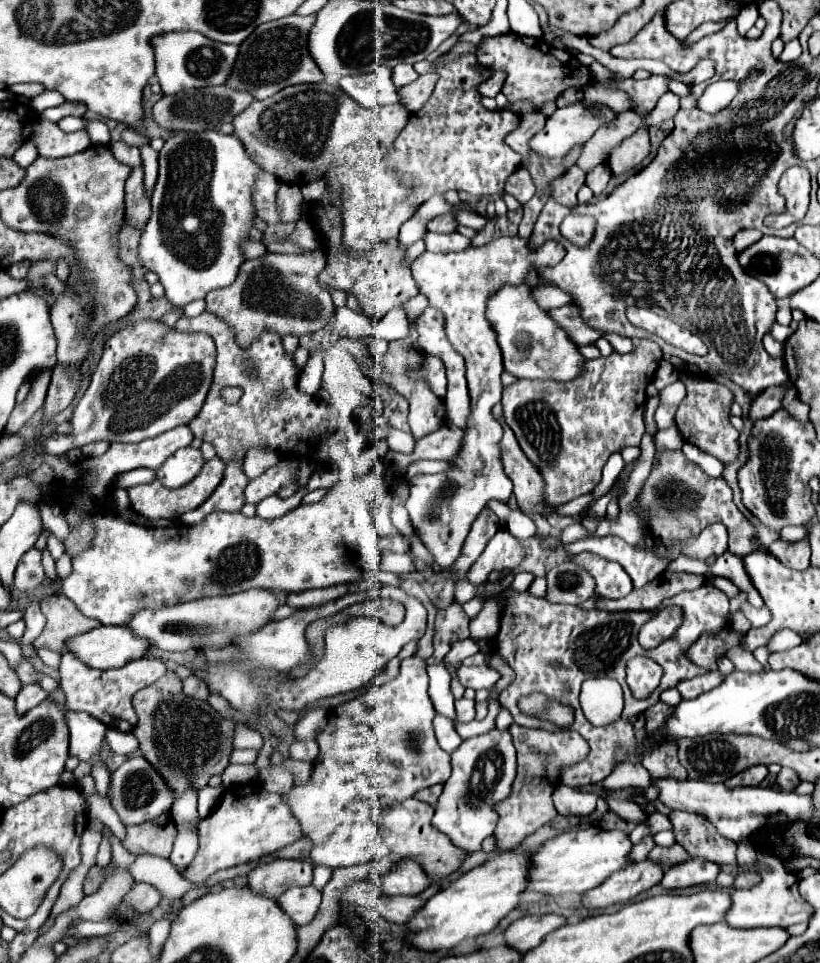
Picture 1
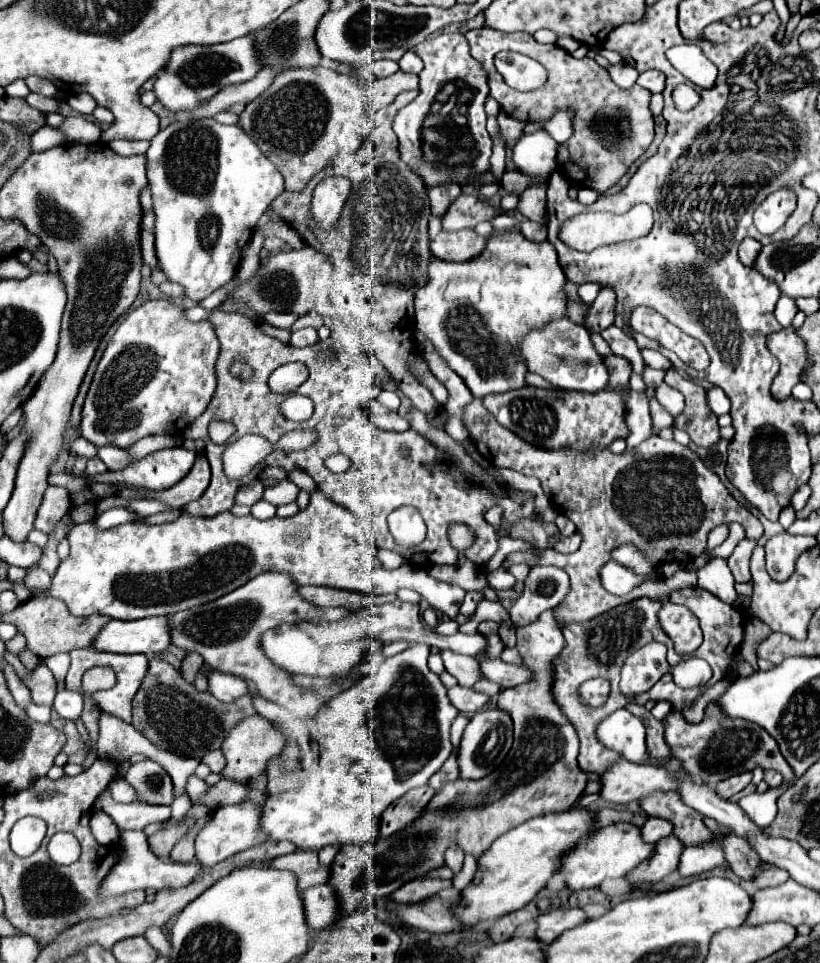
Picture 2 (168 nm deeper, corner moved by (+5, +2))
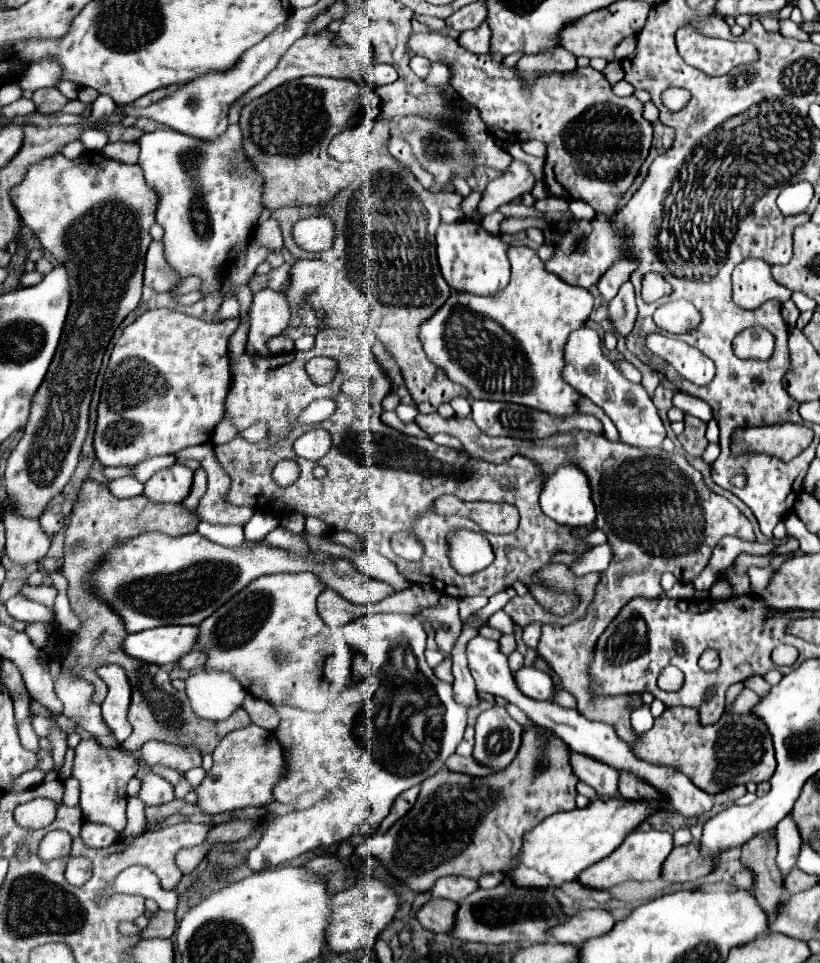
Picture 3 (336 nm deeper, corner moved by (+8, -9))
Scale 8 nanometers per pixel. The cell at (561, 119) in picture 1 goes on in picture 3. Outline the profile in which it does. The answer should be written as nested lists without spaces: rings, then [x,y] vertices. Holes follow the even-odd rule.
[[[512,162],[508,172],[504,172],[500,178],[488,182],[488,186],[482,192],[482,200],[478,204],[478,214],[488,216],[496,212],[502,204],[508,204],[516,200],[520,194],[530,192],[534,188],[534,176],[522,162]]]

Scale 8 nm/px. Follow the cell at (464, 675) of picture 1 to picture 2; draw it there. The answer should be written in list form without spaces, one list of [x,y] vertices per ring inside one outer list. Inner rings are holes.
[[[493,659],[481,665],[481,677],[485,681],[493,681],[497,685],[501,685],[503,689],[507,687],[515,687],[525,683],[531,677],[531,671],[527,669],[527,665],[511,665],[505,663],[501,659]]]

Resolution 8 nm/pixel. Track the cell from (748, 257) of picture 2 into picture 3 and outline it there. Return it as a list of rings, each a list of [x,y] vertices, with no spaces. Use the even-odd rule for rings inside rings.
[[[744,260],[738,264],[732,274],[732,284],[734,302],[742,308],[758,308],[768,300],[784,302],[792,296],[786,286],[772,278],[770,266],[762,260]]]

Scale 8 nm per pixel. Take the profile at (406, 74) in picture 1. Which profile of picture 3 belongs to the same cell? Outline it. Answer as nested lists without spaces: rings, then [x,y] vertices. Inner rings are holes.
[[[412,56],[412,60],[410,60],[410,68],[420,76],[420,78],[426,78],[428,76],[428,72],[430,72],[430,60],[426,60],[426,58],[420,58],[420,56]]]

